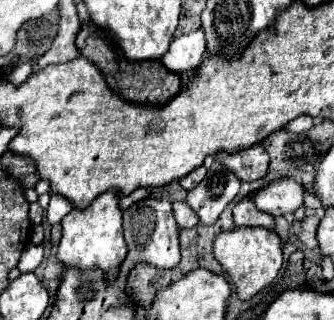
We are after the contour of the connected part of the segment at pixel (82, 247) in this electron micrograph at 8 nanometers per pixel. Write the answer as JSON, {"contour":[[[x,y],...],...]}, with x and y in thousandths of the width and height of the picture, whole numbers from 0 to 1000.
{"contour":[[[329,591],[281,622],[281,634],[257,653],[222,647],[186,684],[186,747],[174,766],[174,809],[198,834],[234,841],[275,841],[299,834],[317,853],[317,872],[335,884],[353,859],[359,822],[371,816],[383,778],[365,741],[365,653],[359,653],[359,609],[347,591]]]}

